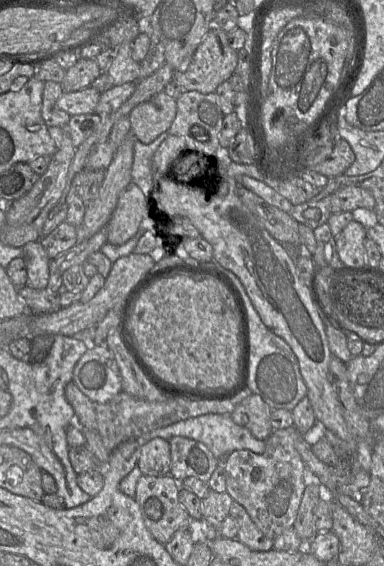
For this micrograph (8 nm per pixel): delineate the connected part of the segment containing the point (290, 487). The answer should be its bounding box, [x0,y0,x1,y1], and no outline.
[220,425,308,540]

